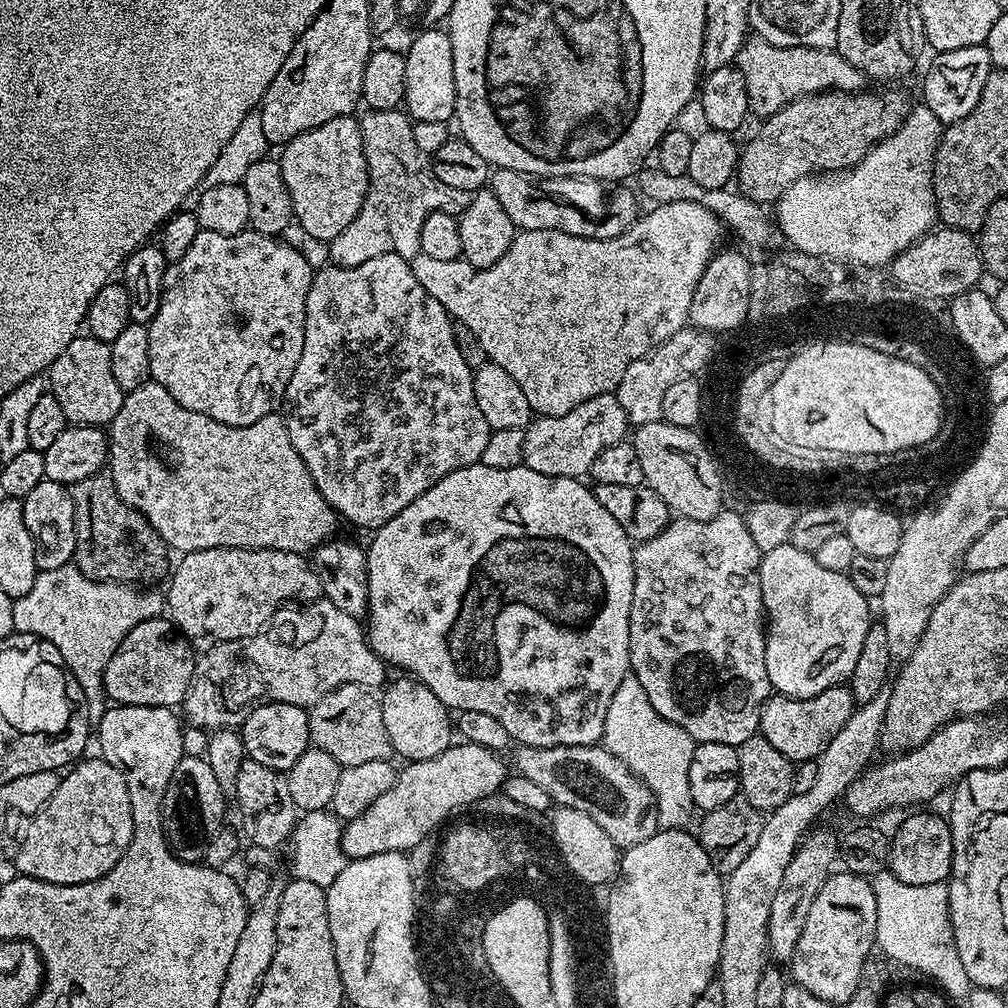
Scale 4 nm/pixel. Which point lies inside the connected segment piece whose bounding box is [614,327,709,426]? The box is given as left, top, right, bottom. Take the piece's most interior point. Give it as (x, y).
(640, 393)

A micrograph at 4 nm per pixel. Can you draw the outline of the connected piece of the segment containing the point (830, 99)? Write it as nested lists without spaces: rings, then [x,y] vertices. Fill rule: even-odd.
[[[851,92],[803,96],[761,124],[752,141],[741,147],[734,180],[739,191],[765,206],[775,205],[780,195],[799,180],[825,173],[822,171],[826,168],[846,170],[859,164],[886,132],[886,122],[868,122],[868,116],[858,116],[858,94]]]

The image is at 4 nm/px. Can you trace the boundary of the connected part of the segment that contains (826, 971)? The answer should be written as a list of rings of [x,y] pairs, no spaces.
[[[837,871],[829,876],[828,881],[822,886],[822,890],[818,890],[818,898],[814,898],[814,906],[810,906],[810,915],[806,918],[806,926],[802,926],[802,938],[798,938],[798,946],[796,953],[792,955],[790,967],[792,967],[792,976],[797,985],[806,990],[810,990],[810,994],[814,994],[814,998],[822,998],[822,1002],[830,1002],[833,1006],[847,1005],[848,1001],[854,998],[854,994],[860,988],[860,982],[864,979],[864,965],[869,963],[870,956],[868,951],[874,948],[876,944],[876,923],[878,922],[878,910],[876,909],[876,899],[874,898],[874,890],[871,883],[867,879],[863,880],[863,875],[857,874],[855,871],[848,872]]]

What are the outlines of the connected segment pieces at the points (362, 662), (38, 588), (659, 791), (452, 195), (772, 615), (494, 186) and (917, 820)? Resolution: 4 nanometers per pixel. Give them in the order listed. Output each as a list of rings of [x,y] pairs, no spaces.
[[[322,596],[320,600],[312,600],[306,604],[308,612],[313,612],[316,616],[308,616],[312,620],[310,624],[319,624],[321,632],[311,635],[302,645],[282,645],[272,640],[271,635],[257,634],[251,637],[247,645],[246,652],[252,655],[251,663],[260,670],[266,681],[266,692],[271,699],[287,704],[297,704],[299,708],[307,709],[309,706],[319,702],[327,692],[332,692],[336,688],[341,688],[344,684],[362,684],[365,686],[383,685],[385,661],[376,655],[366,635],[366,628],[359,624],[357,617],[342,608],[336,606],[329,597]]]
[[[71,562],[58,566],[58,570],[40,572],[33,589],[24,597],[13,599],[12,627],[16,632],[33,632],[58,646],[73,679],[82,686],[89,717],[99,722],[106,707],[104,667],[108,659],[116,653],[131,628],[147,620],[154,610],[160,610],[156,608],[165,607],[165,597],[152,591],[156,590],[91,580]]]
[[[635,674],[625,676],[622,686],[614,694],[610,702],[610,710],[606,710],[606,726],[603,743],[608,746],[629,744],[632,748],[641,748],[652,759],[656,767],[656,780],[660,784],[651,785],[652,795],[656,798],[656,812],[660,815],[660,823],[668,830],[684,830],[689,827],[688,819],[694,813],[692,795],[690,794],[690,758],[694,758],[697,741],[688,733],[687,727],[675,724],[672,720],[663,720],[656,713],[644,684]]]
[[[391,108],[390,110],[365,111],[365,116],[359,117],[362,130],[362,146],[368,167],[368,189],[362,202],[362,210],[358,210],[358,218],[338,234],[338,238],[330,241],[331,263],[340,264],[344,268],[358,266],[378,254],[393,252],[406,261],[412,261],[419,256],[419,232],[428,215],[435,212],[445,212],[455,218],[466,210],[470,194],[466,190],[454,190],[454,186],[446,186],[446,182],[438,182],[430,163],[430,156],[418,148],[414,142],[413,121],[407,111]]]
[[[789,542],[761,555],[760,585],[766,609],[766,668],[773,689],[784,696],[810,698],[826,688],[843,685],[852,675],[870,627],[869,601],[851,578],[843,572],[826,570],[815,555],[798,550]]]
[[[496,168],[490,176],[490,187],[494,198],[498,198],[498,203],[502,205],[502,210],[506,210],[510,222],[514,222],[514,226],[522,232],[550,230],[562,234],[574,234],[582,238],[608,240],[611,236],[620,235],[626,226],[624,218],[620,216],[609,221],[609,224],[591,224],[591,221],[584,220],[584,217],[580,216],[575,209],[563,207],[562,202],[558,198],[554,198],[553,195],[549,195],[549,192],[532,188],[529,176],[525,172]]]
[[[916,810],[893,831],[888,845],[887,871],[906,882],[906,886],[930,886],[944,884],[952,875],[952,826],[947,819],[935,816],[928,810]]]

